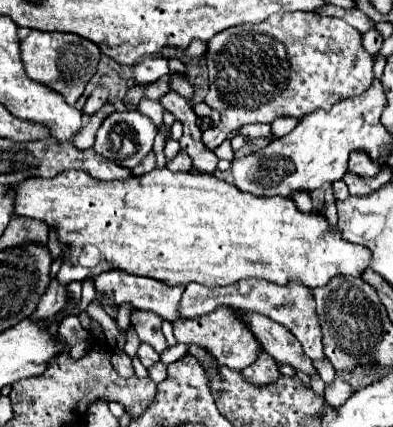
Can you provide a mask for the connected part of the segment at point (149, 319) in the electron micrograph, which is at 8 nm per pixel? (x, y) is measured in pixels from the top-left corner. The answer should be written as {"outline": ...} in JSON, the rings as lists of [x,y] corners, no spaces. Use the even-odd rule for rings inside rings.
{"outline":[[[133,311],[131,315],[131,323],[135,325],[135,331],[139,335],[141,341],[149,343],[159,355],[169,347],[163,333],[161,333],[161,317],[153,315],[151,311]]]}

